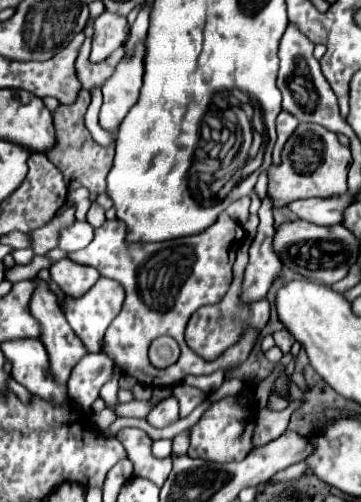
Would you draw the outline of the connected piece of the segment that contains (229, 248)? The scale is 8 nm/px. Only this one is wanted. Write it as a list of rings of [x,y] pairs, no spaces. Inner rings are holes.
[[[221,213],[217,221],[205,229],[205,233],[163,243],[127,245],[125,235],[127,227],[123,221],[105,221],[99,229],[95,229],[95,239],[85,249],[69,255],[69,259],[77,263],[95,267],[103,277],[119,281],[125,289],[125,309],[121,309],[105,333],[105,353],[117,361],[121,371],[125,375],[133,375],[139,383],[149,387],[173,387],[179,385],[185,375],[209,375],[217,369],[229,371],[243,363],[259,335],[253,329],[249,329],[239,343],[229,347],[211,363],[193,353],[183,339],[189,317],[203,305],[219,303],[227,293],[237,245],[245,235],[243,227],[227,213]],[[161,335],[169,335],[181,345],[181,357],[177,363],[169,365],[169,369],[155,369],[147,357],[149,343]]]

